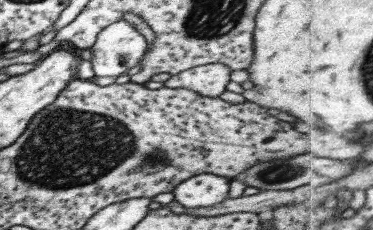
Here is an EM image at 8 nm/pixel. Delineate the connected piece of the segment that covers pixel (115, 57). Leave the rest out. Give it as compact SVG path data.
M127 21L106 25L89 47L94 78L124 74L139 63L146 48L144 37Z

